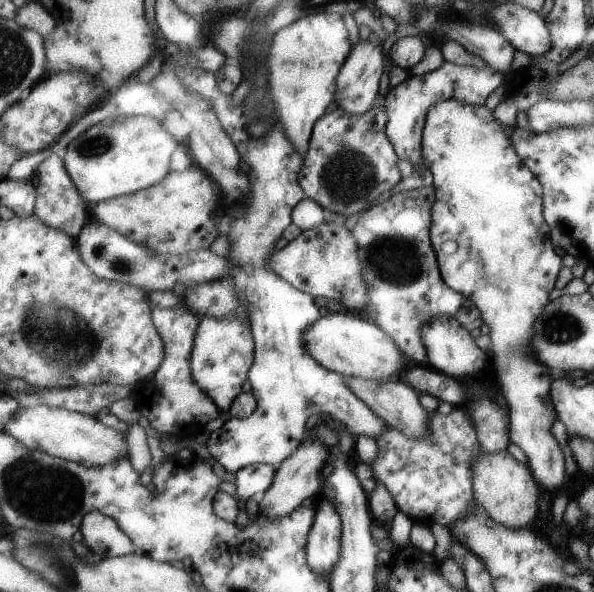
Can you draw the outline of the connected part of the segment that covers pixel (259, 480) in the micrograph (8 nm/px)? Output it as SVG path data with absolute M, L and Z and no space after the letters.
M254 463L237 470L235 474L235 496L248 500L256 492L266 492L274 484L277 467L268 463Z

